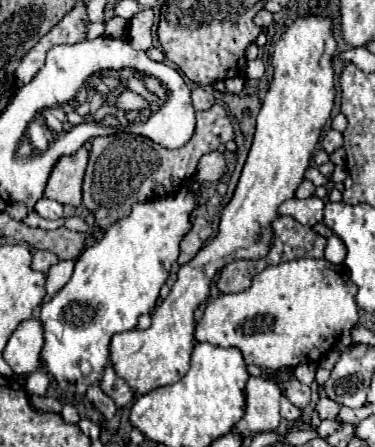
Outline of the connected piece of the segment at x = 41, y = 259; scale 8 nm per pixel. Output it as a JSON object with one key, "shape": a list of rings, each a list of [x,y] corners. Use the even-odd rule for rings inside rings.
{"shape":[[[36,250],[36,252],[34,252],[34,260],[32,260],[32,268],[34,268],[34,270],[40,270],[40,272],[48,272],[50,266],[54,266],[54,264],[58,264],[58,262],[60,262],[60,260],[58,260],[56,254],[52,254],[52,252],[48,252],[48,250]]]}

